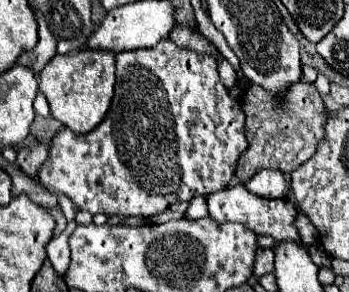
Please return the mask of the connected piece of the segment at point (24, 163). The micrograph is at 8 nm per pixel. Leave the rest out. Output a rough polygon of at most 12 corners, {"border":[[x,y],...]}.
{"border":[[43,143],[17,151],[17,167],[35,177],[47,161]]}

